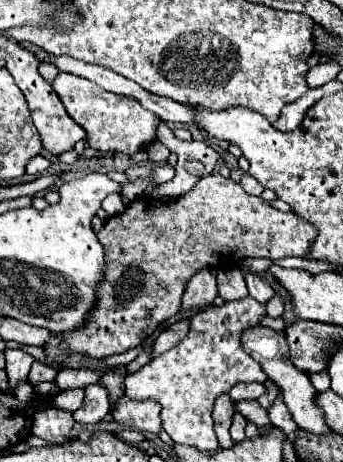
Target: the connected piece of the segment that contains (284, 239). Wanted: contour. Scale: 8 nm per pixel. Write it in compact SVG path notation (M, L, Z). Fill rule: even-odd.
M209 174L201 178L187 194L175 200L153 200L141 196L125 208L125 212L107 218L101 232L97 232L99 242L105 248L105 282L97 294L97 308L89 316L89 324L81 332L61 334L45 344L45 352L51 360L63 362L71 352L81 352L93 358L105 358L111 354L121 354L129 348L137 348L141 340L157 330L157 324L169 320L179 312L181 296L185 284L203 268L225 268L237 266L245 258L269 258L279 260L287 256L307 256L311 250L317 228L293 212L275 210L261 196L249 196L237 182L223 178L221 174Z

